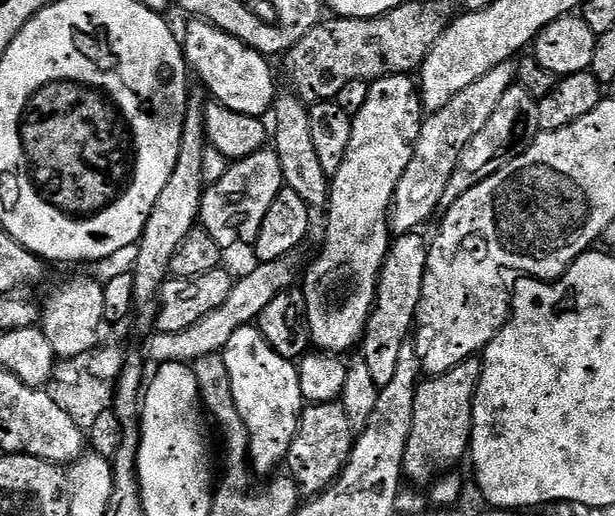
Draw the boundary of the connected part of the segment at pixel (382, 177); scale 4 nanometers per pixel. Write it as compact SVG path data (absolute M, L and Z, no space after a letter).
M406 75L386 76L385 78L374 81L369 90L369 98L365 98L365 106L361 106L361 110L351 121L353 134L349 138L349 150L345 150L345 162L341 162L341 170L337 170L337 174L330 177L329 180L329 199L325 209L325 215L327 215L327 241L324 242L323 249L319 252L319 257L308 266L307 273L303 276L303 285L301 285L303 309L307 315L307 335L310 343L314 345L318 351L330 352L332 354L347 354L343 352L349 351L354 344L356 347L356 345L362 341L363 331L367 329L367 319L371 317L371 310L375 306L375 291L379 285L381 266L385 262L387 251L391 249L391 241L393 239L393 233L389 223L391 199L397 190L397 182L401 178L401 174L405 174L405 166L409 166L409 158L413 158L413 150L419 137L419 131L423 128L424 119L423 102L419 98L416 81L412 79L410 75Z

